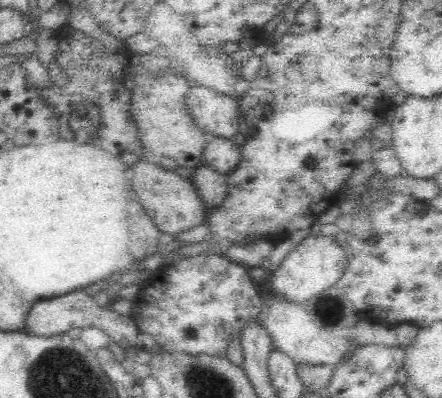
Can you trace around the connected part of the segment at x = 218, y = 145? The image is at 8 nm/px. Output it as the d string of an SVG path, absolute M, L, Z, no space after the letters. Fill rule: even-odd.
M209 135L202 159L208 167L226 176L237 167L241 159L240 147L238 142L226 141L224 138Z

